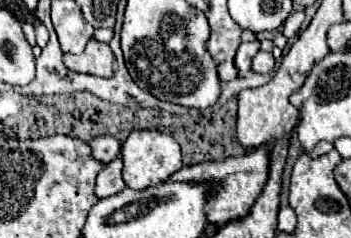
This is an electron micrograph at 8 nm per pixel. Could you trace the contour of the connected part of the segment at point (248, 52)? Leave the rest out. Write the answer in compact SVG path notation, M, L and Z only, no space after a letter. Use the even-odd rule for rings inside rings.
M251 41L251 43L241 43L239 49L237 49L237 55L235 55L235 65L241 69L241 71L247 71L251 69L251 57L259 51L259 41Z

